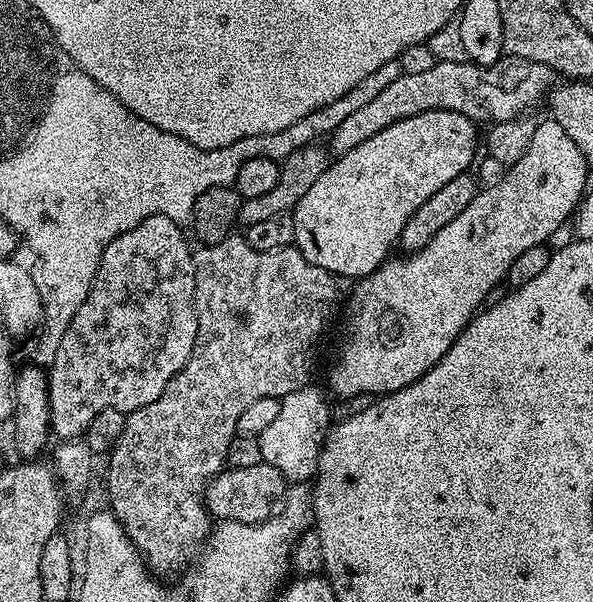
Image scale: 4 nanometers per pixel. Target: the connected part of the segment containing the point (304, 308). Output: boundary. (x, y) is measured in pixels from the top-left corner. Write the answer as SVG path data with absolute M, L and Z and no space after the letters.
M234 234L228 236L223 242L198 247L193 253L193 265L195 266L197 333L195 334L195 346L191 350L191 358L187 358L183 370L179 370L179 374L175 374L175 378L167 382L163 394L159 394L155 402L126 415L123 434L119 434L119 442L107 456L110 504L108 507L116 516L117 521L124 526L125 533L129 535L137 551L141 553L150 573L157 578L166 578L165 576L171 575L172 572L184 573L185 569L190 567L195 553L208 541L211 517L209 509L205 506L205 488L209 484L209 479L226 467L227 446L231 446L234 436L238 435L237 427L243 410L247 410L251 402L259 402L259 398L280 398L310 383L309 363L313 360L313 347L316 346L317 339L320 338L321 331L324 330L325 323L328 322L329 315L333 312L333 303L337 300L338 281L333 273L307 262L307 258L303 258L303 254L296 246L275 250L255 250L245 241L244 235Z

